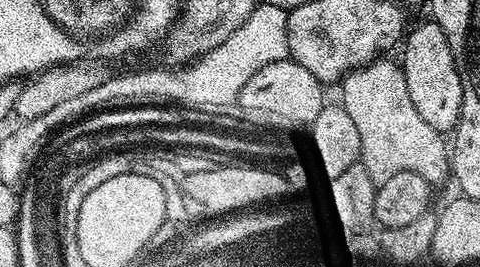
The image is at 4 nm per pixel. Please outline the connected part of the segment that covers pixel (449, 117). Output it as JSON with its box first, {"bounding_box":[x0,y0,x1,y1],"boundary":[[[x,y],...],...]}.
{"bounding_box":[400,19,463,134],"boundary":[[[425,19],[422,25],[408,30],[403,41],[405,58],[400,58],[401,70],[407,79],[407,93],[411,95],[411,103],[424,121],[431,123],[441,134],[448,134],[456,129],[457,120],[461,118],[463,107],[463,82],[457,70],[455,59],[451,55],[451,47],[447,43],[447,35],[431,19]]]}

